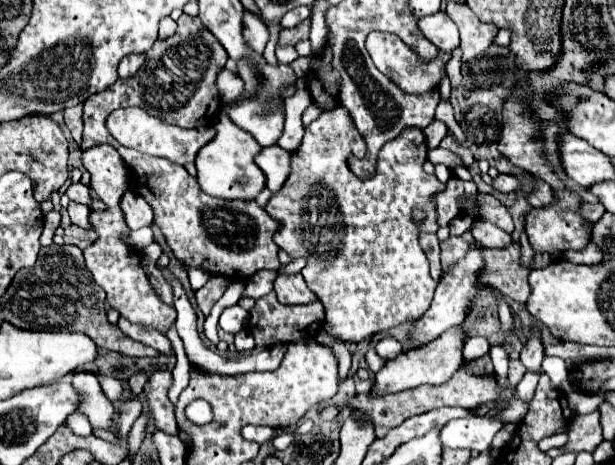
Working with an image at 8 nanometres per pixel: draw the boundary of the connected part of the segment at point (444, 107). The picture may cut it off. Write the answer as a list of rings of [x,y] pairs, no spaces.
[[[440,99],[440,103],[438,103],[438,107],[436,107],[436,115],[434,115],[438,121],[442,121],[442,123],[446,123],[446,127],[460,139],[460,141],[464,141],[464,133],[460,131],[460,127],[458,127],[458,123],[456,123],[456,119],[454,119],[454,113],[452,113],[452,105],[448,103],[448,101],[442,101]]]

